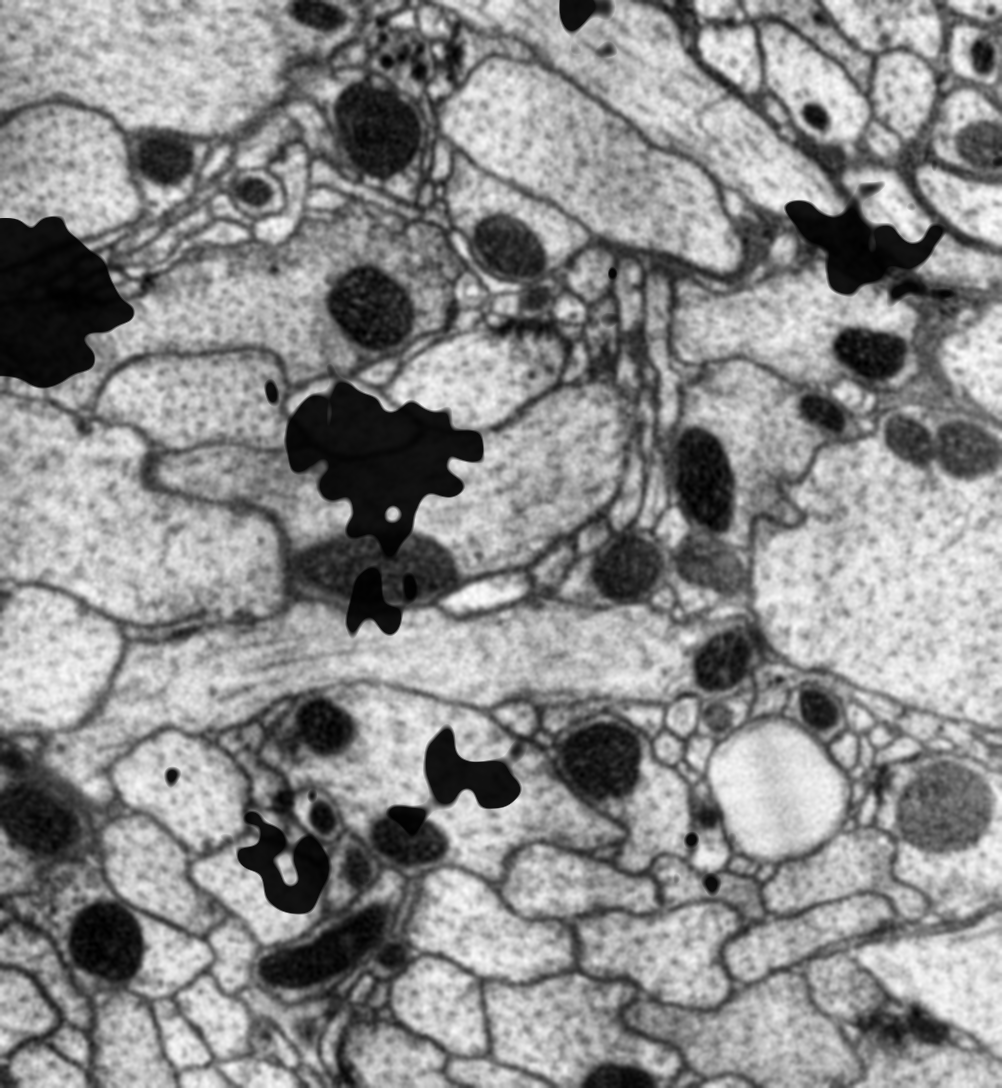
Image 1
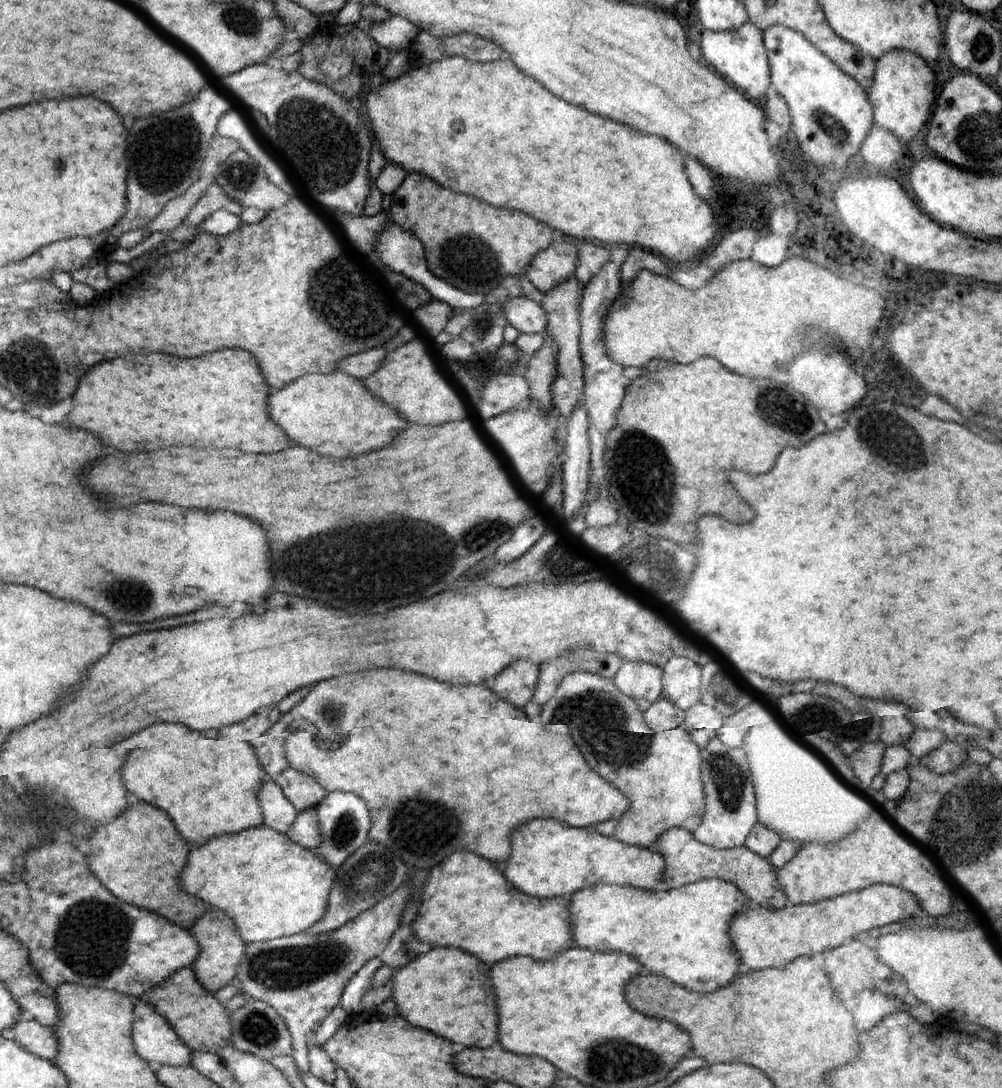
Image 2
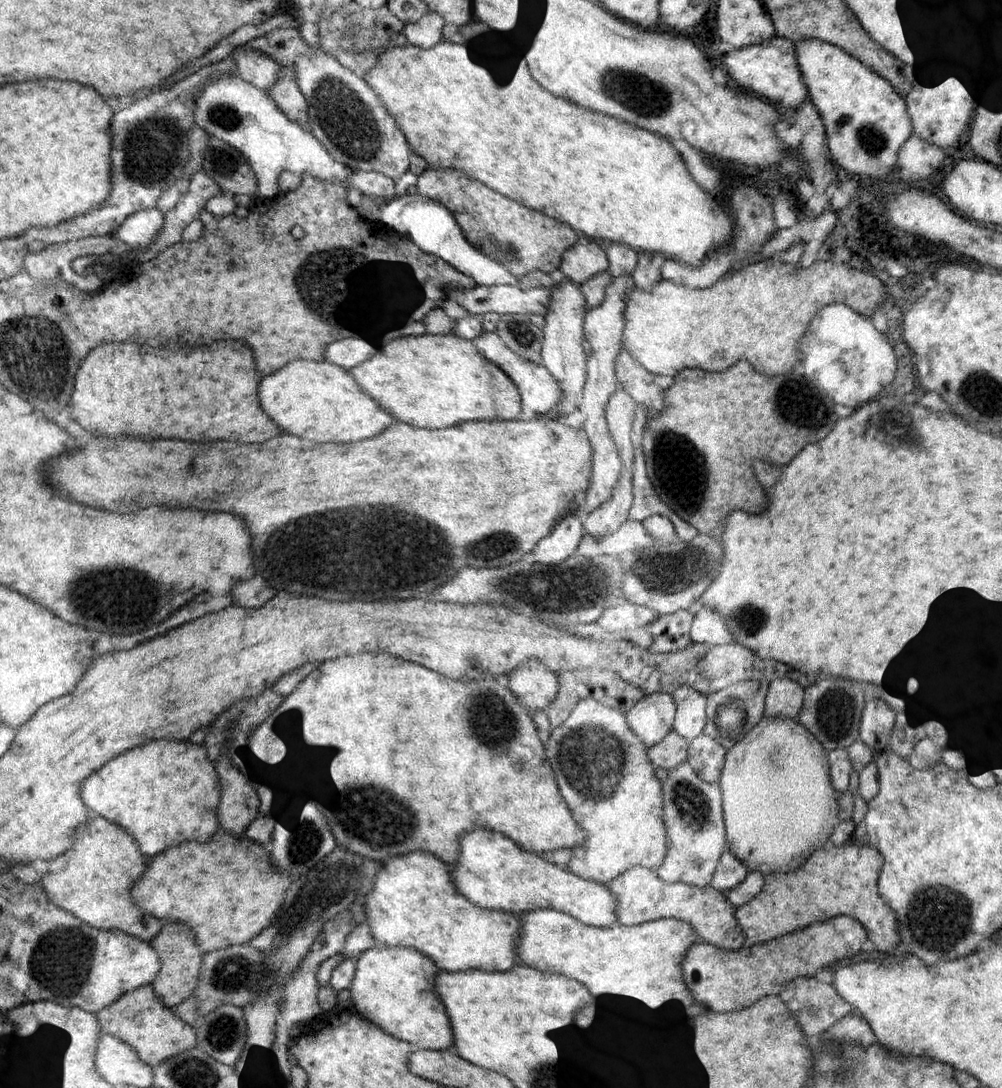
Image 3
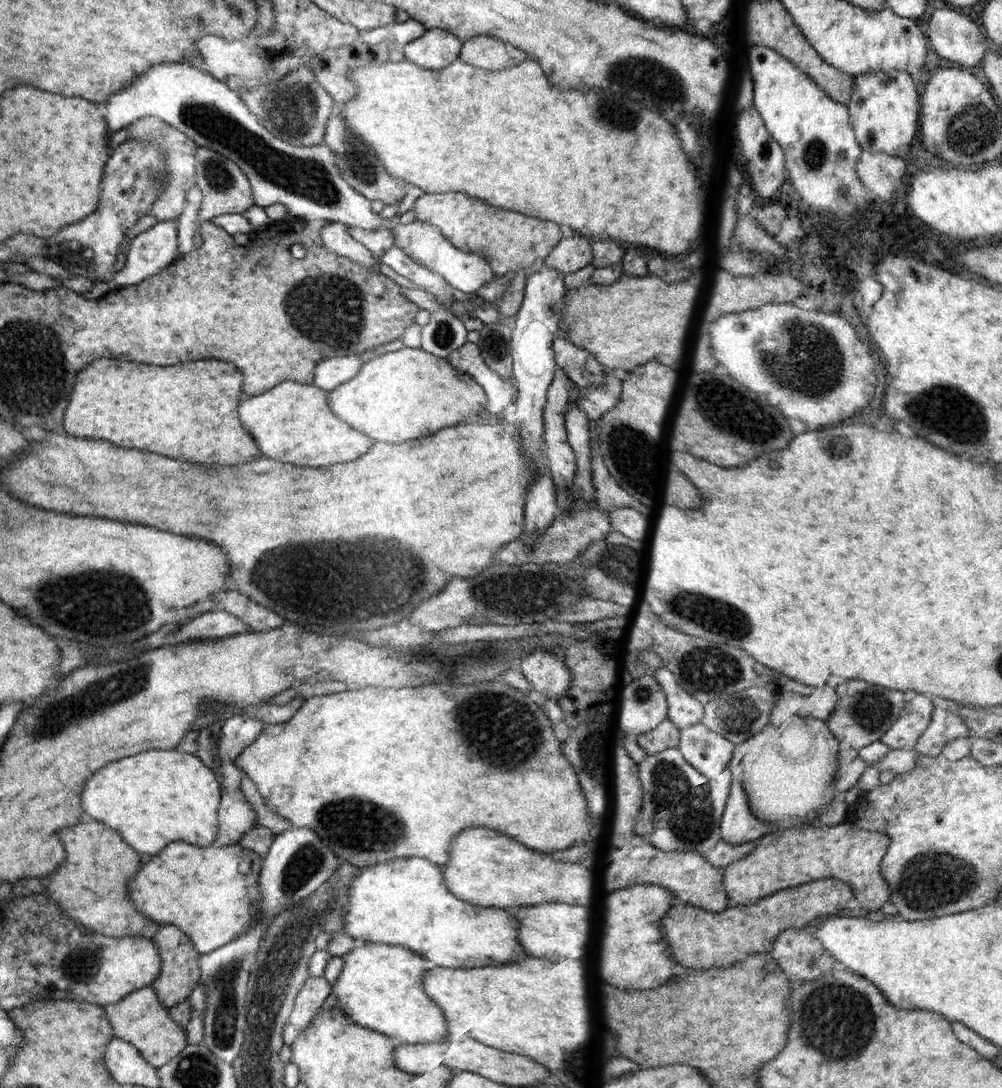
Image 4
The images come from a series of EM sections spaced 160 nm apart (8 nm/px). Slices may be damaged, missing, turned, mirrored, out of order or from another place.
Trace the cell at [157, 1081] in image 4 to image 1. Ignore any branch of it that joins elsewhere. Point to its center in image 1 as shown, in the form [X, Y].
[182, 1045]

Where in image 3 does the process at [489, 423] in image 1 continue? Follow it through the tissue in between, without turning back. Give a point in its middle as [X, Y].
[425, 381]

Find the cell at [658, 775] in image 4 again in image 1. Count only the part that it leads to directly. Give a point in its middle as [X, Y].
[711, 854]

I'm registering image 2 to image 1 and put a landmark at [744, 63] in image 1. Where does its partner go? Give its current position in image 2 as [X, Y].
[742, 58]

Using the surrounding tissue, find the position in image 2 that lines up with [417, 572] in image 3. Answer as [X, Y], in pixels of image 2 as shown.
[408, 580]

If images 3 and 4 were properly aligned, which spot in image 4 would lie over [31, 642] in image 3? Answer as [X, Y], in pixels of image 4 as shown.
[33, 652]

